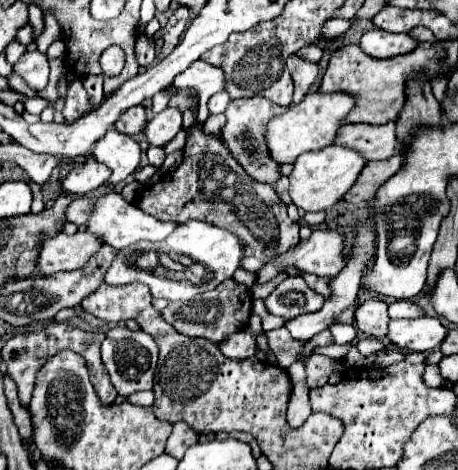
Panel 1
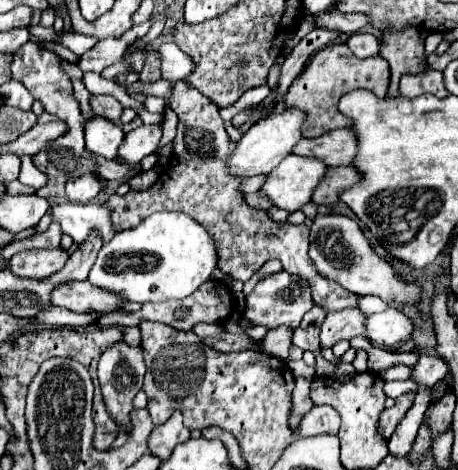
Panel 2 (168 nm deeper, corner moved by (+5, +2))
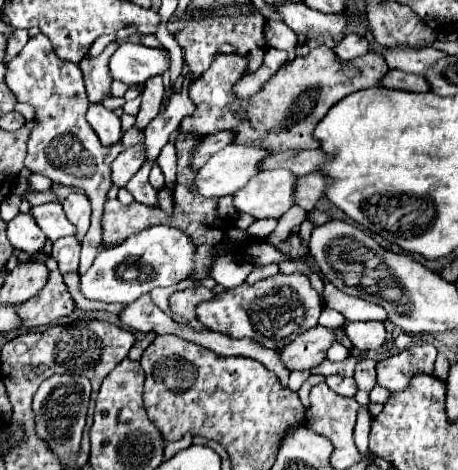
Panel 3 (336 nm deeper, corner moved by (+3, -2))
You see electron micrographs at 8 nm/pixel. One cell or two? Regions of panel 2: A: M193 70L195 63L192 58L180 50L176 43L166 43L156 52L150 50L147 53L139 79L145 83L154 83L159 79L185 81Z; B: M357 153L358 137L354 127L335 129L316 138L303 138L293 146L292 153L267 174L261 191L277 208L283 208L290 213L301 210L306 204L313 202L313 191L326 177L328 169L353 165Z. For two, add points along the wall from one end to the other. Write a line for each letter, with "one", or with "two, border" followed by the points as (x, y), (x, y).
A: two, border (156, 51), (160, 58), (161, 78)
B: two, border (292, 153), (319, 158), (330, 167)

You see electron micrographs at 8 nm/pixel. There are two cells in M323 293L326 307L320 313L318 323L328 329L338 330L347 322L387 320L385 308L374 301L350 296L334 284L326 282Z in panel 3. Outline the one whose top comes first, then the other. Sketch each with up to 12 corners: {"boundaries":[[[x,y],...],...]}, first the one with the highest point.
{"boundaries":[[[326,282],[326,307],[346,322],[387,320],[385,308]],[[323,308],[319,325],[338,330],[347,323],[343,314]]]}

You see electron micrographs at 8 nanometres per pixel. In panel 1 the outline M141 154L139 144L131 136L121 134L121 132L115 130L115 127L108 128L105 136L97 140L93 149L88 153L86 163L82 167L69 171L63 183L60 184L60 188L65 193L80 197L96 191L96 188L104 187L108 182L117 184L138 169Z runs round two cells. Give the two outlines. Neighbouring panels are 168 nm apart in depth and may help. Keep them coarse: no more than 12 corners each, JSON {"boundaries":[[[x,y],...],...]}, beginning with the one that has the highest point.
{"boundaries":[[[108,128],[90,153],[111,171],[110,184],[133,174],[142,157],[131,136]],[[88,153],[60,188],[80,197],[104,187],[109,168]]]}

